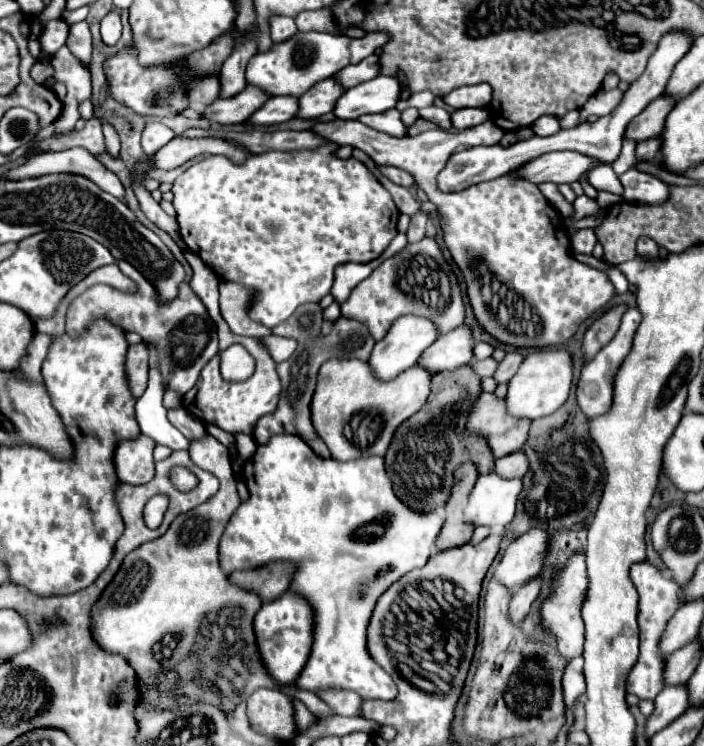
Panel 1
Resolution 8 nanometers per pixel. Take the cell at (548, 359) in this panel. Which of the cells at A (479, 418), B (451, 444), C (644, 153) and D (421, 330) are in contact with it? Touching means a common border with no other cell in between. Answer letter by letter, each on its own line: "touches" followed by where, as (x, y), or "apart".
A: touches (512, 414)
B: apart
C: apart
D: apart

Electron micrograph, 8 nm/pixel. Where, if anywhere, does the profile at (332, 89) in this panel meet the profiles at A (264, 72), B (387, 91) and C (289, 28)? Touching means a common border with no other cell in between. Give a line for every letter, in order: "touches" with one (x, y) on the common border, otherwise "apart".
A: touches (315, 84)
B: touches (338, 99)
C: apart

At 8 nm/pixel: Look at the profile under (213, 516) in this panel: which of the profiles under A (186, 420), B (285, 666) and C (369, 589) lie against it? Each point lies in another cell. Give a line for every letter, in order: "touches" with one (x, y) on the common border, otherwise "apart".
A: touches (198, 438)
B: touches (260, 654)
C: touches (220, 540)

